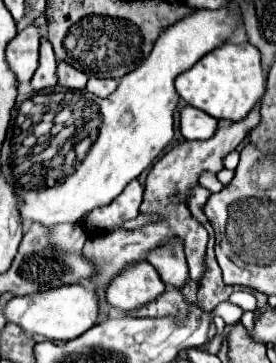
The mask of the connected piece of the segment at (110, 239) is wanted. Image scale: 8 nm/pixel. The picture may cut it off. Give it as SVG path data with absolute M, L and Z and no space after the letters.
M257 104L257 110L253 110L253 114L249 114L241 122L219 120L219 128L213 138L203 140L203 142L181 142L179 146L169 150L165 156L161 156L145 180L145 194L143 194L143 202L141 202L141 210L139 210L141 214L155 214L155 216L159 216L159 220L149 222L137 230L117 228L109 234L89 238L83 246L83 254L89 260L97 262L97 266L99 266L99 274L91 282L97 286L107 286L117 274L127 270L131 264L143 262L151 250L155 250L163 244L171 244L175 238L179 238L183 244L191 280L199 282L199 278L203 274L207 230L189 212L189 206L187 206L189 194L195 186L199 186L199 178L203 172L217 174L223 170L223 158L243 142L247 132L253 126L257 126L257 120L259 120L259 104Z

